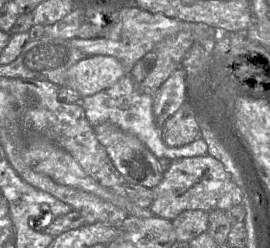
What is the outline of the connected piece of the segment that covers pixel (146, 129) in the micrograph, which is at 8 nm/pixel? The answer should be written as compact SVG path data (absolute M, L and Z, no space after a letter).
M126 74L111 87L94 95L81 97L80 104L92 127L100 123L110 122L124 132L136 136L158 159L167 158L173 161L179 158L207 155L207 144L202 138L198 138L182 147L168 147L164 143L162 127L157 126L154 120L152 111L153 96L140 92L132 77Z

